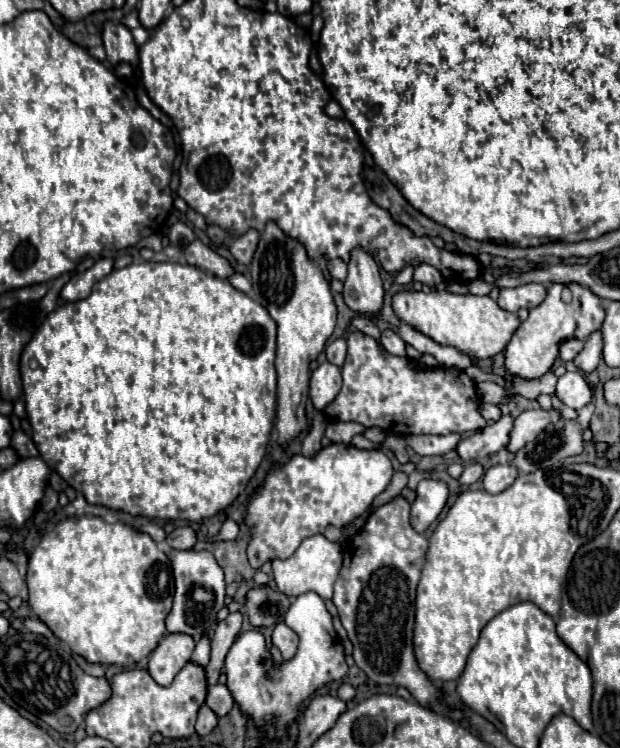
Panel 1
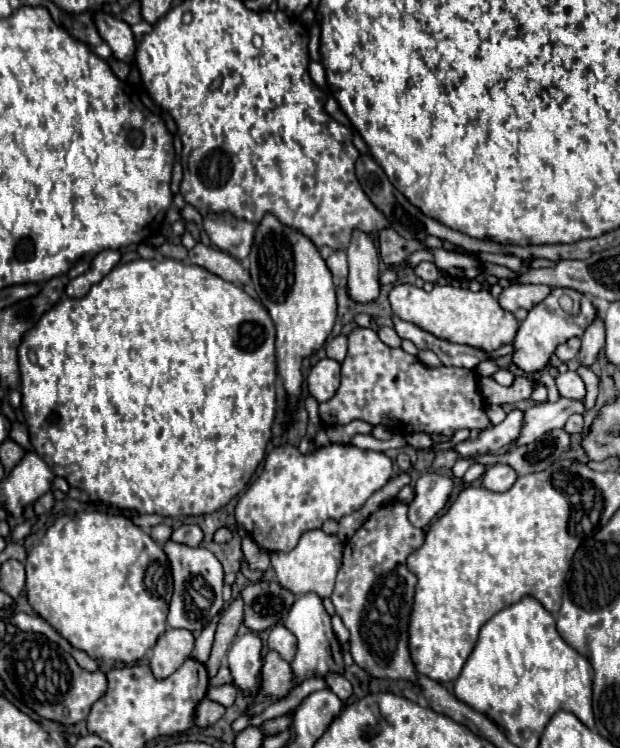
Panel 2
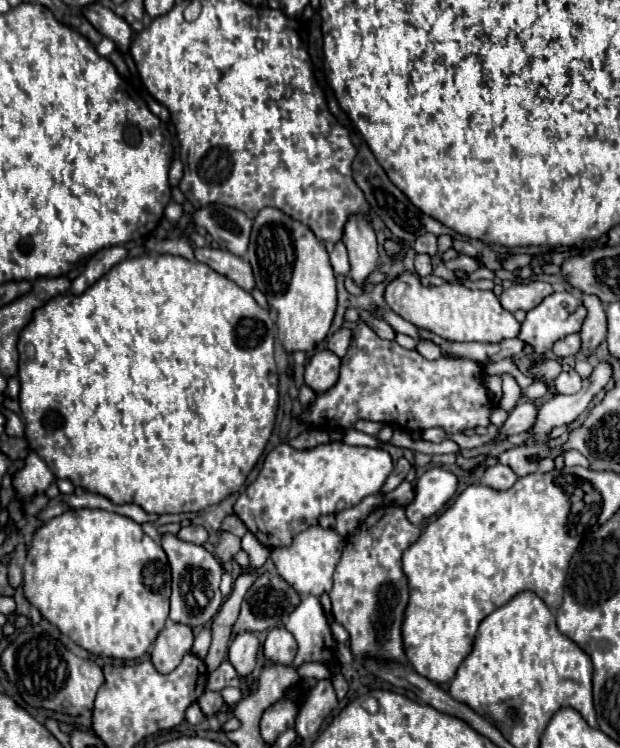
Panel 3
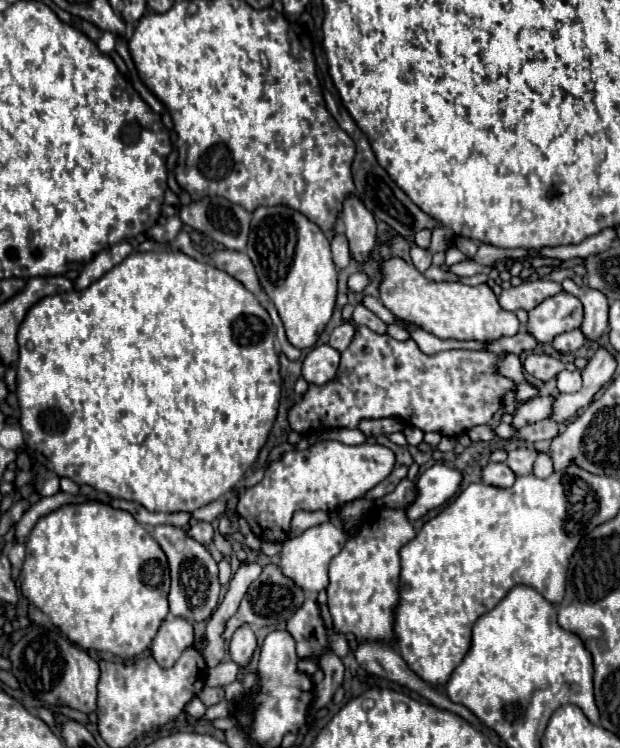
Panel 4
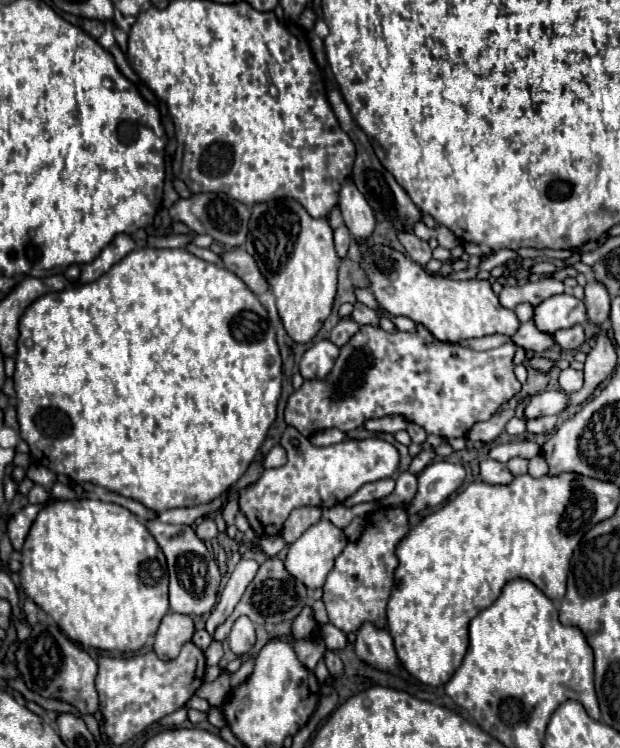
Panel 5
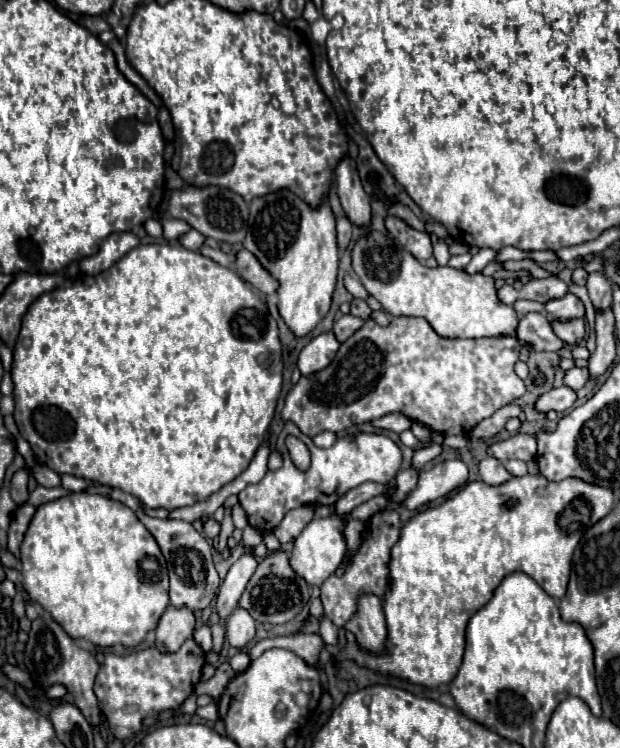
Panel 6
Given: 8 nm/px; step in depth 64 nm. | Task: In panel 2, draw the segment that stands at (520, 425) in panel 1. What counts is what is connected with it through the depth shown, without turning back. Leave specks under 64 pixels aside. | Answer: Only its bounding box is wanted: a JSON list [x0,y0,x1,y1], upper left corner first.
[516,396,584,444]

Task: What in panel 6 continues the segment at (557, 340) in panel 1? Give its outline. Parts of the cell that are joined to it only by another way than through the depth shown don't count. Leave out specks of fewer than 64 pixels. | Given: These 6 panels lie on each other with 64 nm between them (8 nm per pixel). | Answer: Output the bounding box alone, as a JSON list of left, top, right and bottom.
[546,292,584,320]

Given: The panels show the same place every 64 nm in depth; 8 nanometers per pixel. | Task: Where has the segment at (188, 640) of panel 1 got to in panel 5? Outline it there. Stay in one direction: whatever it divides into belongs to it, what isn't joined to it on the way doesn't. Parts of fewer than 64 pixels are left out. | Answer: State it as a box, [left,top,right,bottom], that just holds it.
[154,612,194,660]

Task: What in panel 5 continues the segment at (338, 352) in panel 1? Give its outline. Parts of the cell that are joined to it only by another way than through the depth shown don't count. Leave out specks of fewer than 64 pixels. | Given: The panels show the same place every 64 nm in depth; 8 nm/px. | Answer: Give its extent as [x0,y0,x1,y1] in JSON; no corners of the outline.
[330,318,360,348]

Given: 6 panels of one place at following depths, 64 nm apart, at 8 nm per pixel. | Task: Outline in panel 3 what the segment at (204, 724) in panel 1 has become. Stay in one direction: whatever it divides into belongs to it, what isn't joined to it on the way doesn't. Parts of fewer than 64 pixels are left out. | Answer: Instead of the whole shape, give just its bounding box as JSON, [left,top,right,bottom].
[198,690,224,716]

